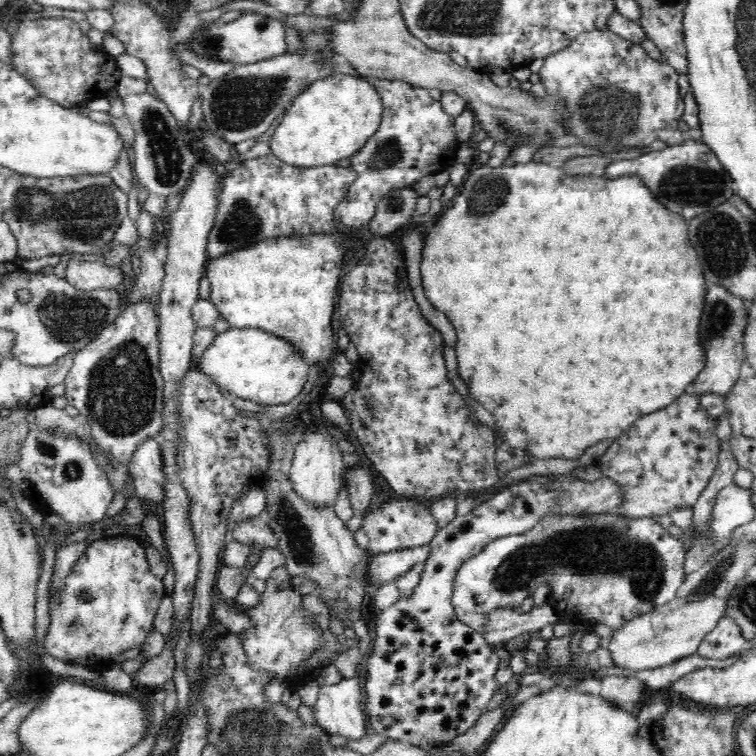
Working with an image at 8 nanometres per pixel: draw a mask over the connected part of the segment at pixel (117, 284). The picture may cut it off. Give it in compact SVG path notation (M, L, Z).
M70 260L68 268L66 268L66 280L82 290L82 292L90 292L90 290L118 290L122 288L124 282L124 272L118 268L108 268L104 266L104 262L76 262Z

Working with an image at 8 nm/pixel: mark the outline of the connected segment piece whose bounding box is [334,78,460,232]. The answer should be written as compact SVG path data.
M378 78L372 82L372 86L382 100L382 124L366 146L350 156L350 168L356 170L358 180L350 186L346 200L342 200L334 210L334 222L340 222L354 232L372 222L378 202L382 202L390 192L414 188L424 176L452 168L456 164L454 158L460 146L460 142L456 142L458 134L454 132L454 116L448 116L442 102L430 98L428 90L390 78Z

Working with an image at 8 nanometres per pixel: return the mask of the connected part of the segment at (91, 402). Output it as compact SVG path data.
M146 300L132 302L110 328L74 354L64 382L68 404L80 410L78 418L86 422L92 440L122 466L130 466L138 446L164 430L166 382L160 372L160 336L156 326L154 306Z

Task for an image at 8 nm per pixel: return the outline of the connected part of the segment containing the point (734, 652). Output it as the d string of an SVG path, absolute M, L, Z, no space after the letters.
M722 618L720 624L700 644L698 656L704 660L726 660L732 656L740 656L746 648L748 640L744 640L738 624Z

